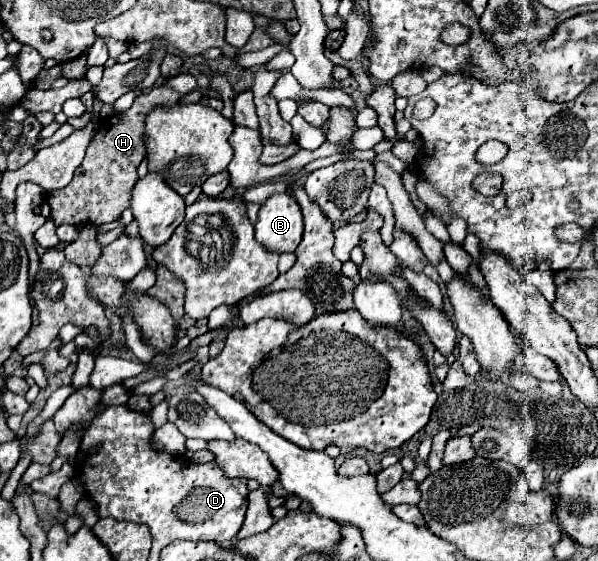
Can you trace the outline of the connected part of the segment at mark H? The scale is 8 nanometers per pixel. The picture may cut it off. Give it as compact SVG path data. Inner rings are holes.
M154 86L150 92L138 96L134 104L124 112L124 118L110 116L104 120L102 128L94 134L86 148L84 162L75 170L72 182L48 194L48 204L52 208L50 216L56 226L60 224L106 224L120 218L120 214L130 206L132 188L138 180L138 166L144 158L144 118L156 106L178 104L180 94L168 86Z

